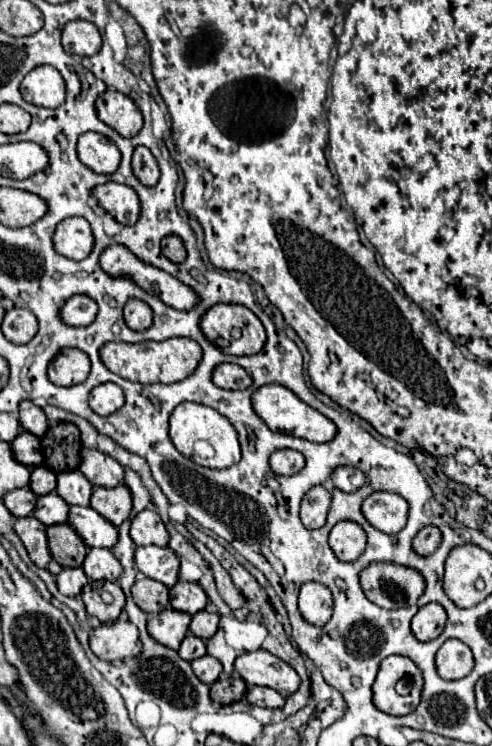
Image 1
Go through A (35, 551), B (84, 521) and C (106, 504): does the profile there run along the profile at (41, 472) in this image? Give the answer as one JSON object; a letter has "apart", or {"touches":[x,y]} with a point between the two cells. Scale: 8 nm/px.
{"A":"apart","B":"apart","C":"apart"}

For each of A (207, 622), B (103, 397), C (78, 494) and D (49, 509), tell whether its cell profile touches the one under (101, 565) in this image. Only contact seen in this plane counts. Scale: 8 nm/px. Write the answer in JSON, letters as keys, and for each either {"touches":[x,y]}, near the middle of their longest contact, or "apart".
{"A":"apart","B":"apart","C":"apart","D":"apart"}

